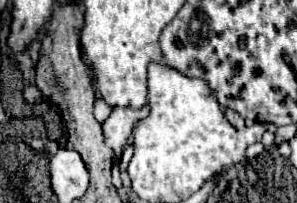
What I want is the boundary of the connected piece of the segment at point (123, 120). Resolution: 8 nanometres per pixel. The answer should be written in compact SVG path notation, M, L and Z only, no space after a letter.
M143 107L139 111L133 109L113 109L111 117L103 123L103 137L105 137L105 145L113 149L115 161L121 159L121 153L127 145L127 139L131 137L133 125L149 115L149 107Z

